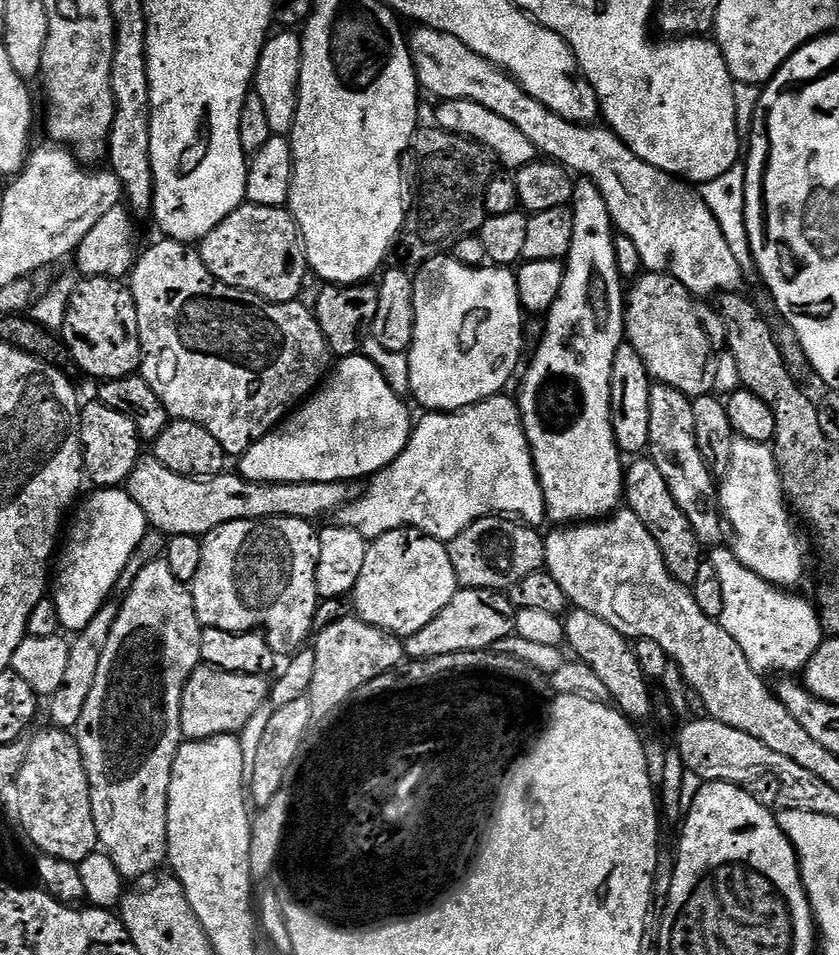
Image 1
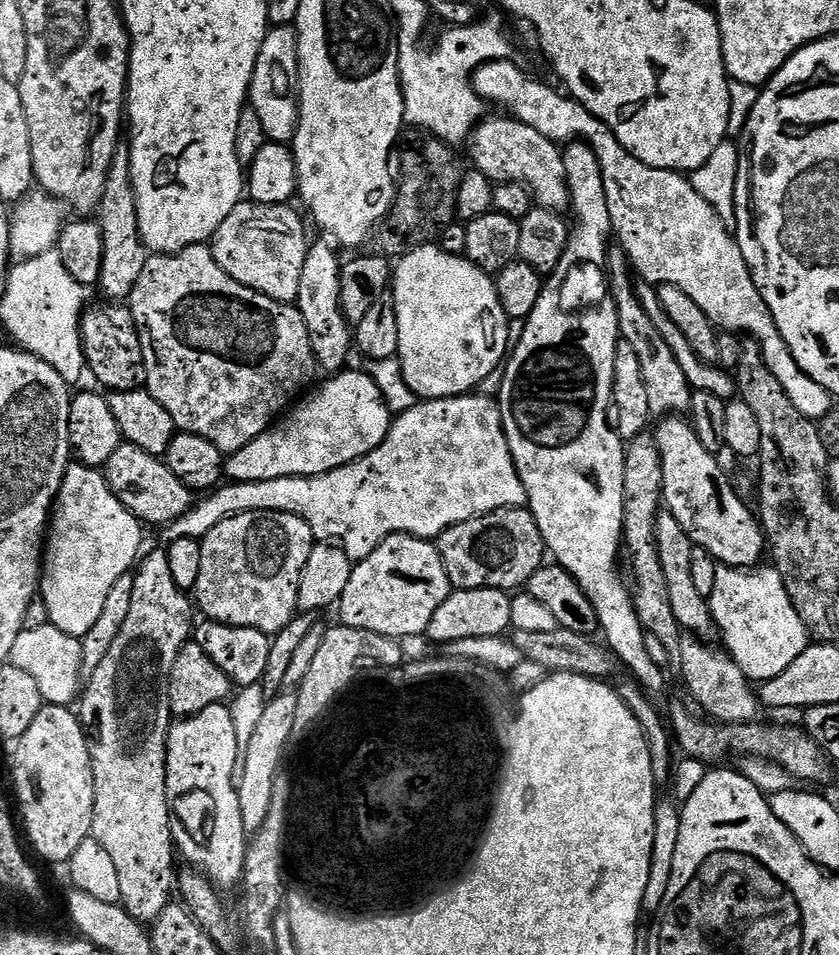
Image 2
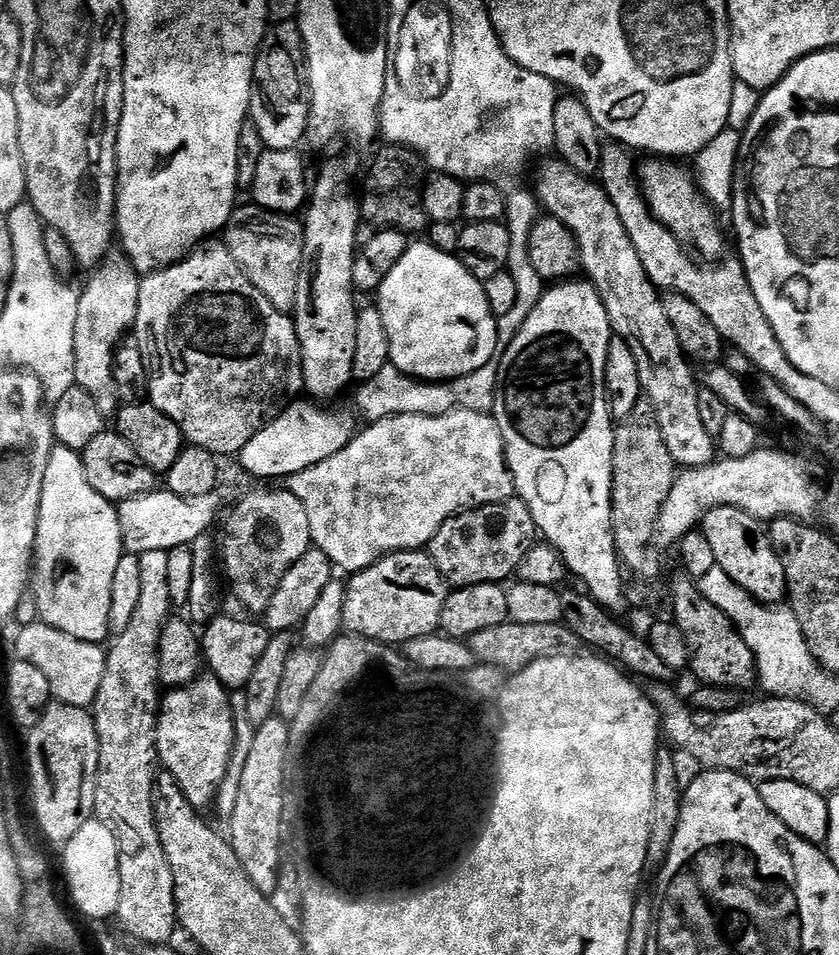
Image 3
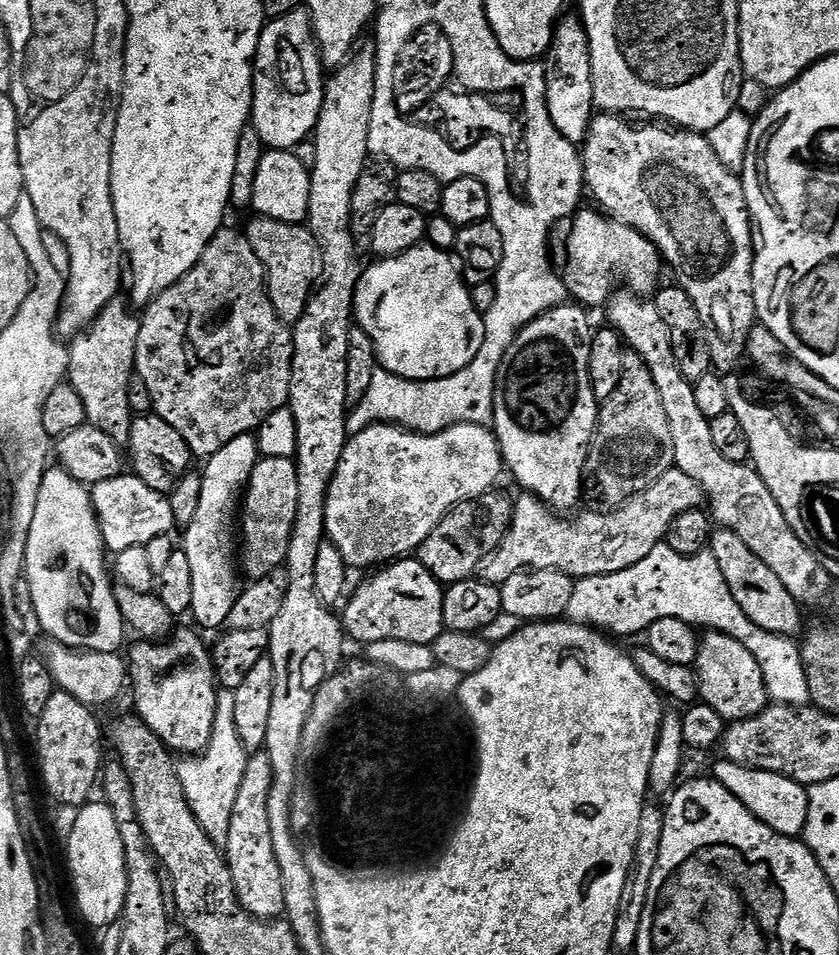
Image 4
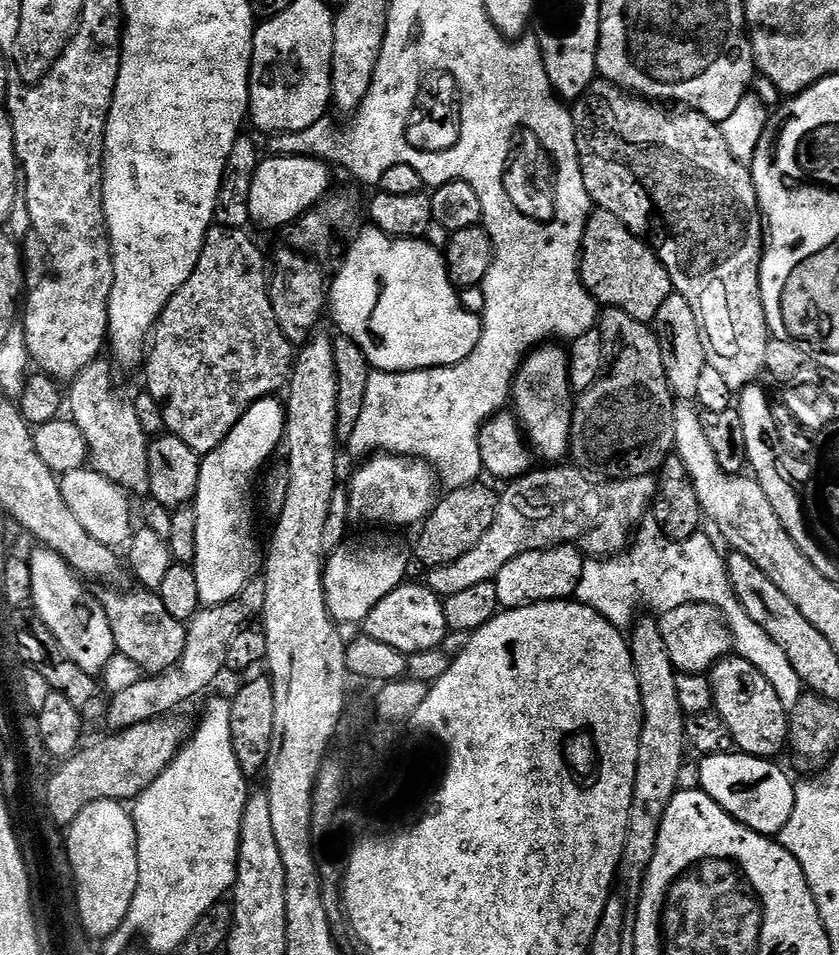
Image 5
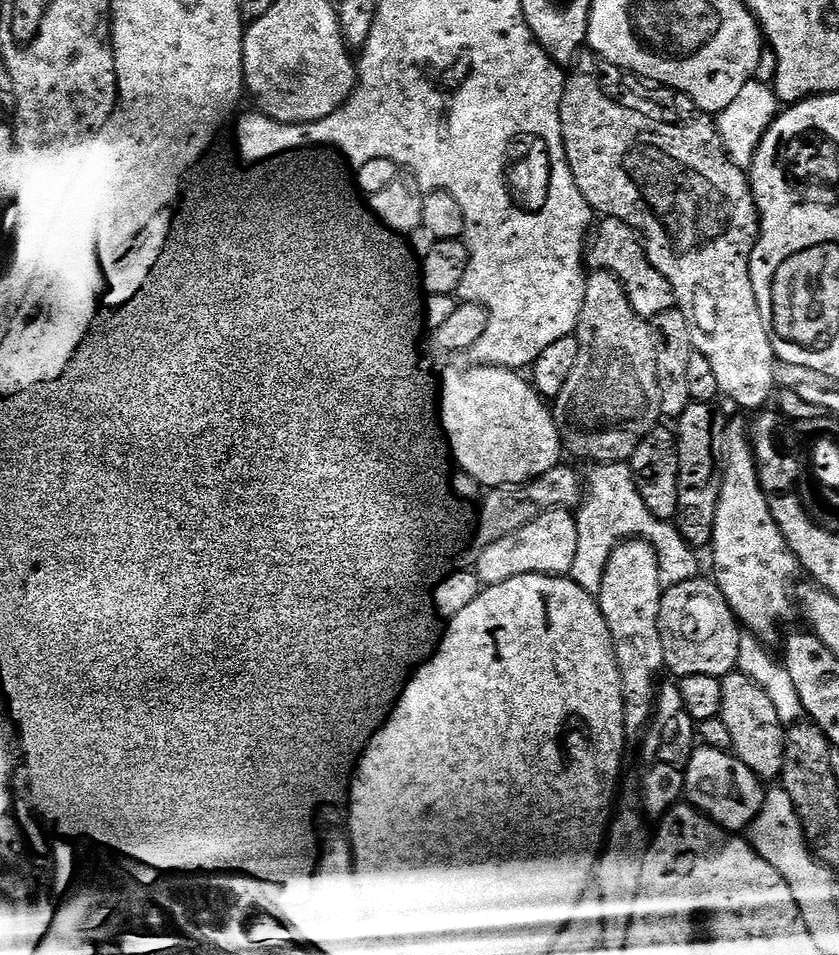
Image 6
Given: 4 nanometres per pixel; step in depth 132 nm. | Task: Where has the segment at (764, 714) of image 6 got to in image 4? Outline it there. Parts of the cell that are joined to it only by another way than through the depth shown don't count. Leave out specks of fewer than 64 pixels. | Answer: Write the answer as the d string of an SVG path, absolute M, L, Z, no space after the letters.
M705 631L700 636L700 649L696 654L696 681L700 687L699 699L709 704L726 722L735 722L754 718L769 707L770 701L766 682L762 678L762 666L734 638L730 638L721 632Z

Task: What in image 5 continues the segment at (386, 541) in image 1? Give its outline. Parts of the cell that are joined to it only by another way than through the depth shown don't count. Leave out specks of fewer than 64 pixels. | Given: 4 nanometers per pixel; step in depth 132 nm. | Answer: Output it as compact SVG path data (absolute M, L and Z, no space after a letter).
M405 582L386 594L362 623L363 635L405 654L434 650L443 645L444 635L450 629L444 613L444 600L428 589L427 583Z

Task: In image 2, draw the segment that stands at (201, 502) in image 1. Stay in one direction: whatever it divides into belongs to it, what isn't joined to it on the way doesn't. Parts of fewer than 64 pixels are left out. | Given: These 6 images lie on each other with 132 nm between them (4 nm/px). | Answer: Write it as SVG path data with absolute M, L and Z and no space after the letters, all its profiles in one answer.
M121 442L118 450L114 450L114 454L110 454L105 462L102 473L108 481L109 490L122 502L122 506L134 513L137 520L145 525L167 526L182 518L182 514L186 514L193 506L192 489L174 478L163 459L146 454L146 450L133 444Z

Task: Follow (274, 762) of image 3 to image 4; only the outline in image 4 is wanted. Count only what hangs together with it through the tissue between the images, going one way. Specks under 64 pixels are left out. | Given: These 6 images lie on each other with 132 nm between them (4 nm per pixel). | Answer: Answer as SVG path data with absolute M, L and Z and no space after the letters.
M249 755L242 784L238 786L238 798L234 802L226 841L226 859L232 875L232 886L236 889L237 903L249 916L269 922L284 916L282 872L278 870L274 842L270 838L268 798L271 785L272 767L267 755Z

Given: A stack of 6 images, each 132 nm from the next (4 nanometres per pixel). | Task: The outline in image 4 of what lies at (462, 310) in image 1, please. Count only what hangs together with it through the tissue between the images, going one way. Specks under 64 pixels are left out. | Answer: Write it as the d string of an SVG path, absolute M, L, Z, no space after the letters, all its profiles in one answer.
M425 242L409 252L403 252L401 256L380 258L372 263L376 264L360 272L352 311L355 323L376 347L379 367L407 380L441 380L470 366L478 350L482 350L484 317L472 300L469 285L464 285L460 277L461 269L457 261L449 253Z

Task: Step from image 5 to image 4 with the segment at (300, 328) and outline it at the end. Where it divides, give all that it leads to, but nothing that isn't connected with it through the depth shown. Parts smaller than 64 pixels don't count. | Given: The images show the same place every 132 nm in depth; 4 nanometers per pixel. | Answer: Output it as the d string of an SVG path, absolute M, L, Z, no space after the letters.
M268 216L255 219L246 227L246 235L250 246L254 246L254 254L258 254L264 264L268 296L272 299L280 321L295 326L306 310L308 299L312 297L314 281L320 267L320 247L312 237L312 229L303 223L287 224L281 220L271 220Z

